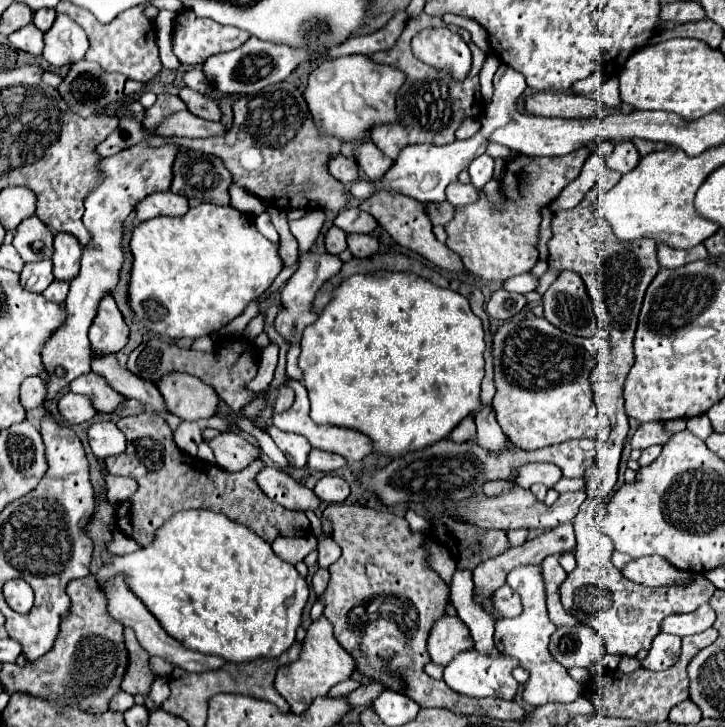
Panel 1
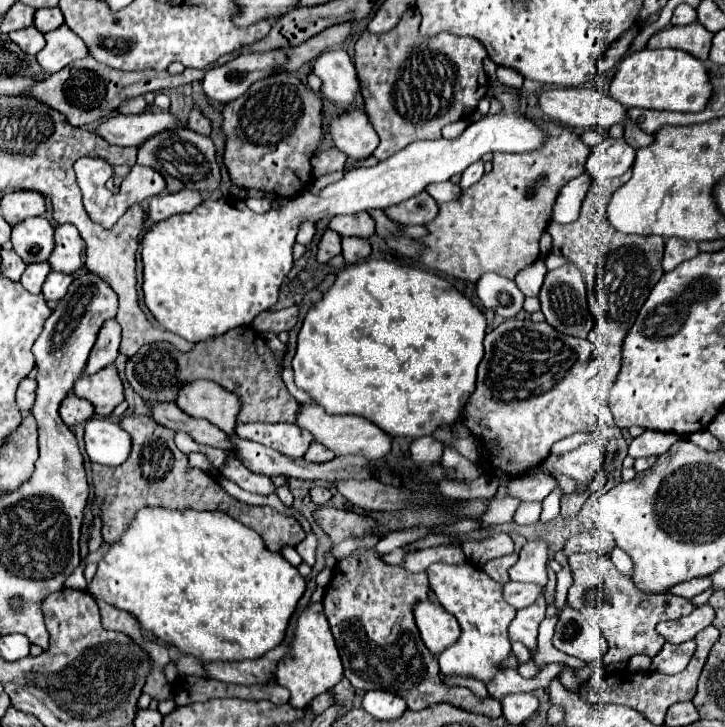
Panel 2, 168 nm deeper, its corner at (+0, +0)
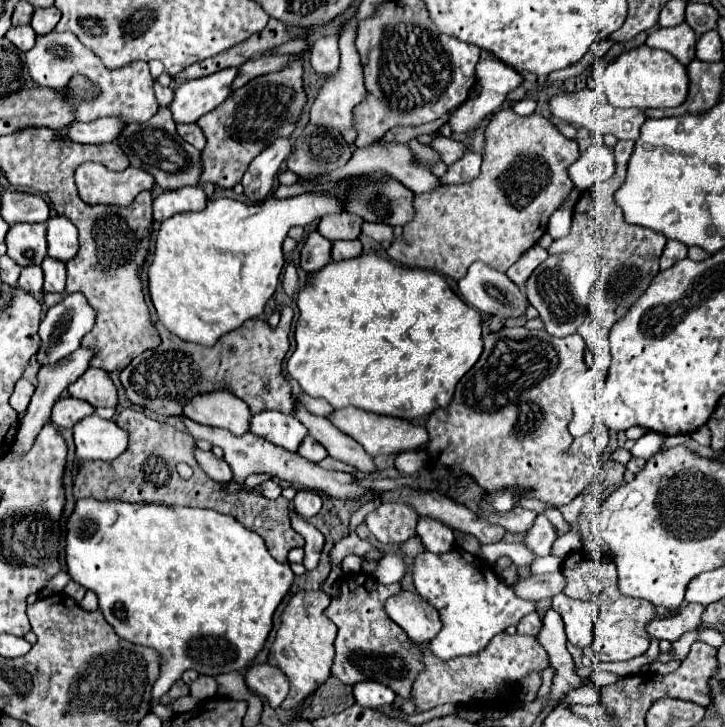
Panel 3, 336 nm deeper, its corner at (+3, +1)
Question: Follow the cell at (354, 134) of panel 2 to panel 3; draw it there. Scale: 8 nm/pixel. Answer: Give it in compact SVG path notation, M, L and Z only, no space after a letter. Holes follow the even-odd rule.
M356 15L346 19L340 25L340 33L338 33L338 47L340 47L340 67L336 73L328 75L324 85L320 87L320 93L314 101L314 105L310 107L310 123L314 125L324 125L324 127L334 127L338 129L344 139L348 143L354 143L356 139L356 129L352 125L352 111L354 107L366 97L366 89L364 89L364 81L362 81L362 65L360 65L360 55L354 47L354 37L356 37L356 29L358 29L358 19Z

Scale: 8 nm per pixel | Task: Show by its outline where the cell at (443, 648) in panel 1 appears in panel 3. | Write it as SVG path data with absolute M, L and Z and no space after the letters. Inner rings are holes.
M400 591L386 601L386 615L404 629L414 643L432 641L442 629L440 615L418 593Z

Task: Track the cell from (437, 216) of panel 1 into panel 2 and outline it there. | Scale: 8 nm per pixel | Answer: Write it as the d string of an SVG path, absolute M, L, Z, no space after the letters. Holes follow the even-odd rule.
M421 192L397 206L389 206L387 216L399 224L429 224L439 214L439 204L427 192Z

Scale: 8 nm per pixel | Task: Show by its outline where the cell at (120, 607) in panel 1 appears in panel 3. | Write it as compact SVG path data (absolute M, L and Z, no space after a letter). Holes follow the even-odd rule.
M268 663L250 667L244 679L246 679L246 685L254 693L264 697L272 709L280 707L280 703L288 695L288 677L278 667L272 667Z

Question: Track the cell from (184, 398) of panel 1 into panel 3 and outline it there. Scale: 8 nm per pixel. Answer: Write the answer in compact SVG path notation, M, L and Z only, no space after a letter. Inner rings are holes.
M212 391L194 397L184 407L184 415L200 425L228 429L234 435L248 433L252 417L248 405L230 391Z

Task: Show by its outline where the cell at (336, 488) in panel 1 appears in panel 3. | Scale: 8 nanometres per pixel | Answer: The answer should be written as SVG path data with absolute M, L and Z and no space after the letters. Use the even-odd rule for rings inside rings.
M298 491L292 499L292 511L304 519L314 517L322 507L322 499L316 491Z

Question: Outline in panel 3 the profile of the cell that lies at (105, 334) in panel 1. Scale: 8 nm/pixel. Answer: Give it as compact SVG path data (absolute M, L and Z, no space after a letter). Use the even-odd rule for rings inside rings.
M76 349L74 353L70 353L70 357L64 357L62 361L58 361L58 365L42 365L40 371L38 371L38 387L36 387L36 393L32 395L32 401L28 405L28 411L24 417L20 417L20 427L18 427L18 433L16 433L16 441L14 441L14 451L16 453L26 453L32 445L34 445L34 439L36 435L40 433L40 429L44 427L44 423L50 419L50 409L52 405L58 401L60 393L70 385L74 383L86 369L88 369L88 361L92 359L92 351L90 349Z

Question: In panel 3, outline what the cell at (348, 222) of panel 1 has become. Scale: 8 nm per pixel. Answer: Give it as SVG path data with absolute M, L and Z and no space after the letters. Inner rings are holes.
M334 213L334 215L322 217L316 231L330 241L338 241L338 239L346 239L346 237L348 239L358 239L360 223L362 223L362 219L358 219L356 215Z

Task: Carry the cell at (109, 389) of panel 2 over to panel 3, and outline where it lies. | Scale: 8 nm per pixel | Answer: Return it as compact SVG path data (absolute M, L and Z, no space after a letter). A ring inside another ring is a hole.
M86 369L82 377L78 377L72 385L68 385L68 393L74 399L82 399L92 407L116 407L116 387L110 381L110 375L102 369Z

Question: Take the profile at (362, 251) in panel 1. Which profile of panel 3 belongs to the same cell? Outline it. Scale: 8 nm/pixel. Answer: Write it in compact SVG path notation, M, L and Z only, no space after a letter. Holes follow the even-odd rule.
M358 239L354 241L334 241L332 245L332 261L342 261L342 259L352 259L362 253L362 243Z

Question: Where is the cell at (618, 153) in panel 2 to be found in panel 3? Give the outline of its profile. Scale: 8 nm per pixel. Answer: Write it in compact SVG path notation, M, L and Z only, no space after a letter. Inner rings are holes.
M594 145L588 147L578 161L574 161L568 167L568 175L574 183L574 187L582 193L590 189L594 183L602 183L614 175L614 153L606 145Z

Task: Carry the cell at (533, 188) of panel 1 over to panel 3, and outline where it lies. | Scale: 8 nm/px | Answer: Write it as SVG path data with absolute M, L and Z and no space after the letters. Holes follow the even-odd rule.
M510 107L496 111L486 127L486 147L482 153L482 171L474 181L462 185L440 185L434 193L420 193L414 197L414 219L402 225L402 241L392 241L388 255L404 265L430 269L452 279L466 275L474 261L488 263L496 271L506 271L546 233L550 215L560 209L574 189L568 167L580 157L578 143L566 139L546 117L532 113L526 117L516 115Z

